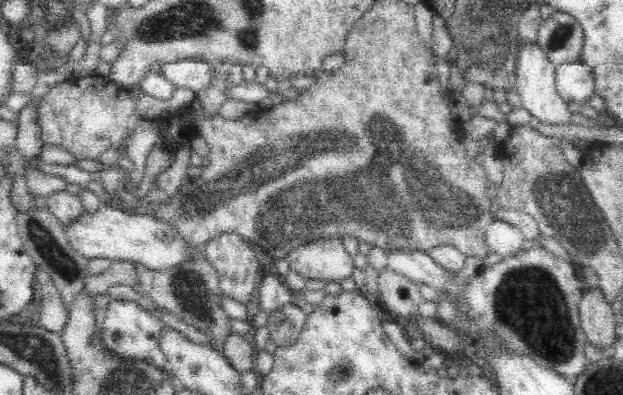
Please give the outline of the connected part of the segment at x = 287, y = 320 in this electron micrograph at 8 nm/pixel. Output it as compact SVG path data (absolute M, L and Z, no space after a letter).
M285 304L269 314L267 328L270 331L271 341L278 347L288 347L296 344L302 333L307 315L296 305Z

